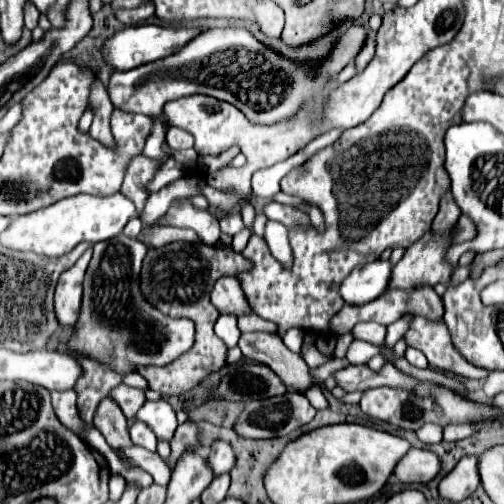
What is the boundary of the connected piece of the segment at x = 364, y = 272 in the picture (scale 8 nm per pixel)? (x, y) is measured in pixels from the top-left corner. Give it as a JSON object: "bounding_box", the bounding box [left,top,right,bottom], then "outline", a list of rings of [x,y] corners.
{"bounding_box":[341,260,391,304],"outline":[[[375,260],[355,268],[341,284],[341,296],[349,304],[365,304],[381,296],[391,282],[391,260]]]}

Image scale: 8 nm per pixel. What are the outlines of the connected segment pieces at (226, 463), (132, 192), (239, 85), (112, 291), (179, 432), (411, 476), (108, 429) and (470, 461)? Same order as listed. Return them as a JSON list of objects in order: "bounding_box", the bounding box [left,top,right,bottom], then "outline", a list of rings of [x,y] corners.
[{"bounding_box":[209,440,235,474],"outline":[[[215,440],[211,444],[211,452],[209,452],[209,466],[213,468],[213,474],[227,474],[231,472],[235,464],[235,452],[233,448],[223,442],[223,440]]]},{"bounding_box":[121,154,163,216],"outline":[[[141,154],[129,164],[129,168],[125,172],[121,192],[135,202],[139,216],[141,216],[141,212],[147,204],[147,198],[149,198],[147,184],[155,178],[155,172],[161,168],[161,164],[163,164],[161,160],[153,160],[153,158],[147,158]]]},{"bounding_box":[107,24,369,124],"outline":[[[351,24],[323,60],[317,64],[305,64],[267,48],[243,26],[213,28],[199,34],[173,56],[127,72],[113,72],[107,92],[113,106],[147,116],[159,114],[169,100],[205,94],[237,106],[245,116],[249,116],[251,122],[273,124],[293,116],[309,96],[323,90],[331,76],[339,74],[347,64],[351,64],[365,46],[367,34],[369,32],[365,26]]]},{"bounding_box":[65,234,195,378],"outline":[[[119,234],[93,246],[93,258],[85,272],[83,306],[71,338],[65,346],[87,358],[111,366],[121,378],[139,366],[165,366],[185,354],[195,340],[195,324],[187,318],[161,314],[141,292],[141,266],[147,244]]]},{"bounding_box":[167,420,199,468],"outline":[[[187,420],[185,424],[179,424],[179,426],[177,426],[175,436],[173,436],[173,440],[171,440],[171,458],[167,460],[167,464],[169,464],[171,468],[173,468],[173,464],[177,462],[177,458],[185,452],[187,444],[189,444],[189,446],[197,446],[197,444],[199,444],[197,434],[199,434],[199,430],[197,430],[195,424],[189,422],[189,420]]]},{"bounding_box":[395,448,441,482],"outline":[[[411,448],[395,466],[395,476],[405,482],[431,482],[441,472],[441,458],[423,448]]]},{"bounding_box":[93,398,131,450],"outline":[[[111,398],[101,400],[93,418],[93,426],[105,436],[107,444],[113,450],[131,446],[131,438],[127,432],[127,418]]]},{"bounding_box":[439,456,479,502],"outline":[[[463,456],[459,464],[447,476],[441,478],[439,494],[441,498],[447,498],[451,502],[461,502],[469,498],[477,486],[479,486],[477,456]]]}]

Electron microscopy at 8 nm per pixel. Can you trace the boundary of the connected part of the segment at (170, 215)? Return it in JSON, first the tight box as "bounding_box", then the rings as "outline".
{"bounding_box":[151,200,219,244],"outline":[[[173,200],[167,214],[161,216],[151,226],[179,226],[179,228],[191,228],[197,232],[197,236],[205,244],[217,244],[219,242],[219,222],[217,216],[213,216],[209,210],[199,210],[191,204],[191,200]]]}

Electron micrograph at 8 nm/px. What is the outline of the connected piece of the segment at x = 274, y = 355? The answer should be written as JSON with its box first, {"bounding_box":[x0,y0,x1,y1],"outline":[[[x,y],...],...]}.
{"bounding_box":[239,332,313,392],"outline":[[[241,332],[239,348],[245,358],[269,366],[287,386],[303,392],[313,384],[309,366],[301,354],[293,354],[279,334],[273,332]]]}

